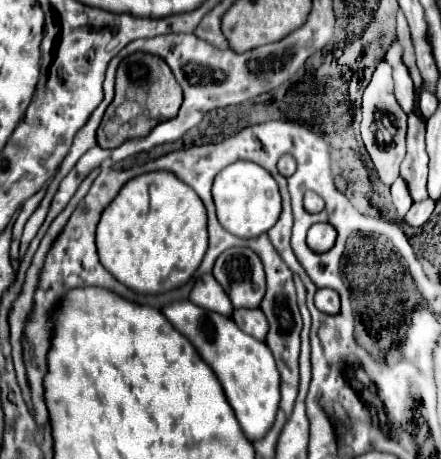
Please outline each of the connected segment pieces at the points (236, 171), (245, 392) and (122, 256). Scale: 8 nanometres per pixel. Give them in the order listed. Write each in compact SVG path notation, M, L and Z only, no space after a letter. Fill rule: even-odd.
M234 161L232 165L224 167L214 179L212 199L222 227L244 239L266 233L280 217L282 201L278 185L262 165L252 161Z
M172 301L162 307L162 313L210 365L244 435L250 441L264 437L264 433L272 427L280 403L280 375L276 373L276 363L272 361L268 345L244 333L230 317L206 311L192 301Z
M170 171L142 173L104 207L96 227L100 263L138 293L164 293L184 285L198 269L206 247L206 209L190 185Z

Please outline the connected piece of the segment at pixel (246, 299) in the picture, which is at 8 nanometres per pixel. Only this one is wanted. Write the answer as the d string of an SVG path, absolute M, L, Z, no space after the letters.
M230 247L230 249L226 249L216 259L212 275L222 285L222 289L228 293L234 307L246 307L246 309L260 307L260 301L262 301L264 289L266 289L266 277L264 277L262 261L252 249L248 249L248 247Z

